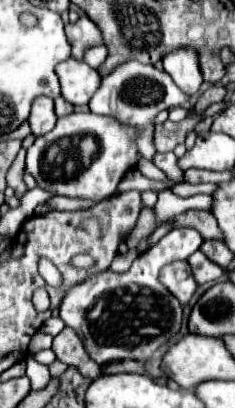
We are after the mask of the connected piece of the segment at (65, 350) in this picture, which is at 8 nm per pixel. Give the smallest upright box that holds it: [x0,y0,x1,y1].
[53,327,103,381]

